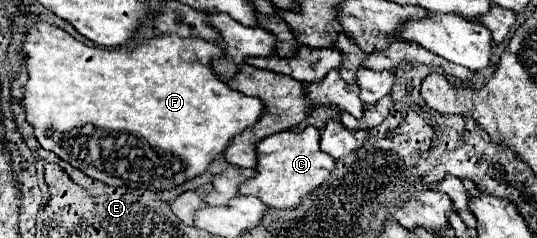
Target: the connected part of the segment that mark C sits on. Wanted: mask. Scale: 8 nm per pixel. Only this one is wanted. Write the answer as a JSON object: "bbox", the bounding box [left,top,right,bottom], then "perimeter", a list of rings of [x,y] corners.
{"bbox":[238,126,334,208],"perimeter":[[[306,126],[302,132],[278,132],[256,144],[258,166],[256,176],[242,182],[238,192],[252,194],[260,198],[270,208],[294,208],[302,202],[302,198],[312,192],[318,184],[324,182],[324,172],[334,170],[334,160],[326,156],[320,148],[320,130],[314,126]]]}

